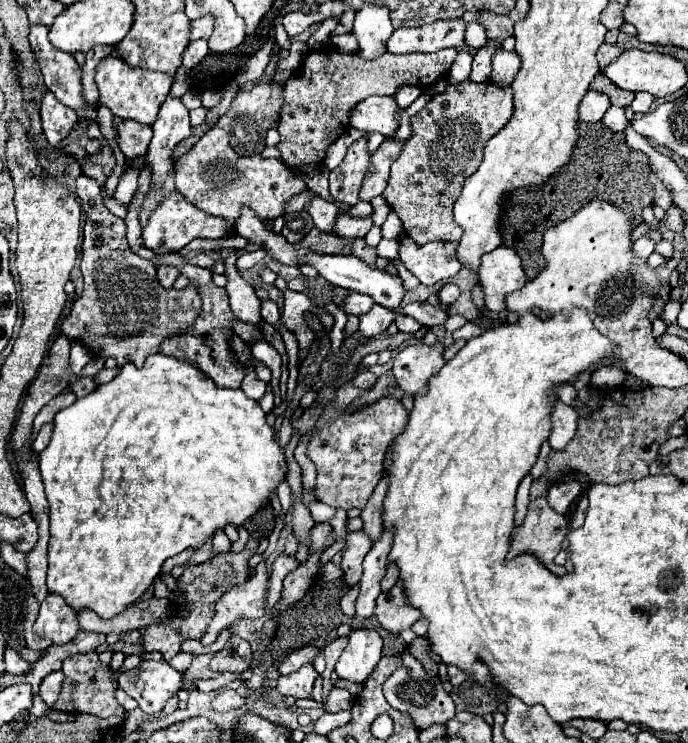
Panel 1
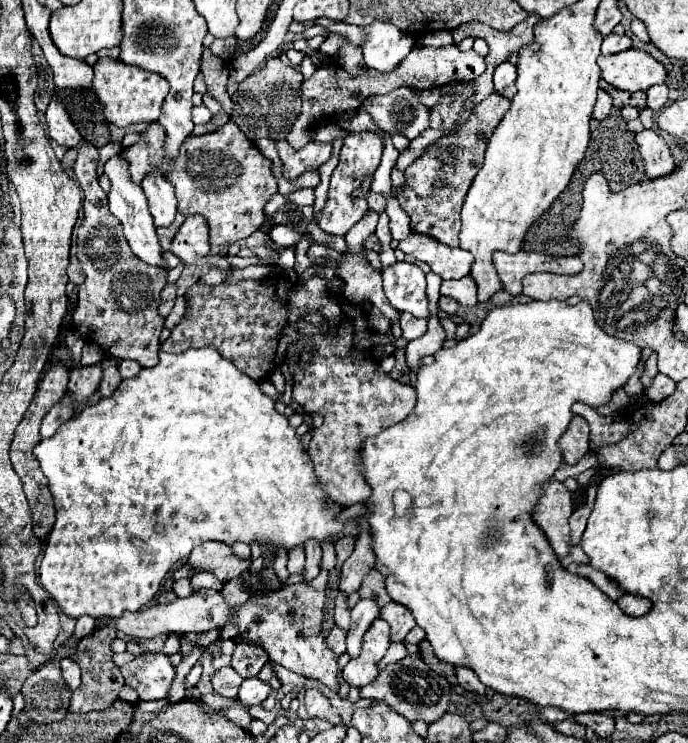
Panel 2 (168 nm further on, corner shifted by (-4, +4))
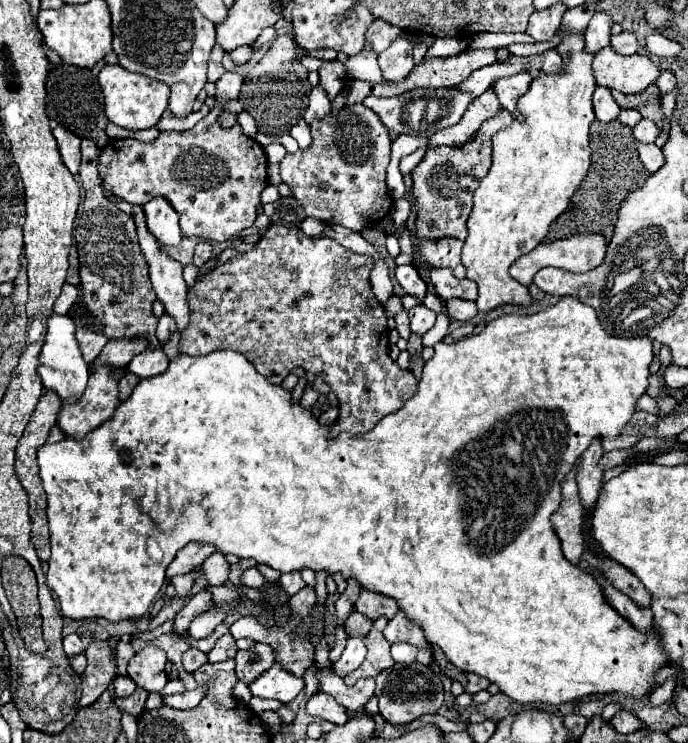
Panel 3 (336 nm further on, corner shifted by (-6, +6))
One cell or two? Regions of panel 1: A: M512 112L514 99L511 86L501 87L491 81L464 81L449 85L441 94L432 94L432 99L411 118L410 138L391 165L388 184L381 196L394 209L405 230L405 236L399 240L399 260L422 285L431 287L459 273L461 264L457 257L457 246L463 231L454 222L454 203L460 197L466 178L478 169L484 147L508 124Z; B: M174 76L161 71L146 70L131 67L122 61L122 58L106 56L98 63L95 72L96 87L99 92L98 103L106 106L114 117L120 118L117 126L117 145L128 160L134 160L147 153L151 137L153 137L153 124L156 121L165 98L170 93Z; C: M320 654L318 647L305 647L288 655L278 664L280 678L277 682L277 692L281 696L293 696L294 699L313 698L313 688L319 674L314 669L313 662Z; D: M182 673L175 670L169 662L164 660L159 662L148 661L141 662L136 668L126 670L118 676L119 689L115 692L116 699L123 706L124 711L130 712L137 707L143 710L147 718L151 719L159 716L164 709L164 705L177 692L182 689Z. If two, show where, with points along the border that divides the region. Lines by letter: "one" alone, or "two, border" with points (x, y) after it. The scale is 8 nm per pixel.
A: two, border (405, 235), (407, 234), (420, 244), (433, 240), (455, 241), (457, 243)
B: two, border (122, 121), (124, 119), (131, 119), (141, 123), (148, 123), (151, 126)
C: two, border (312, 663), (308, 662), (294, 672), (280, 675)
D: two, border (119, 689), (123, 689), (138, 706)

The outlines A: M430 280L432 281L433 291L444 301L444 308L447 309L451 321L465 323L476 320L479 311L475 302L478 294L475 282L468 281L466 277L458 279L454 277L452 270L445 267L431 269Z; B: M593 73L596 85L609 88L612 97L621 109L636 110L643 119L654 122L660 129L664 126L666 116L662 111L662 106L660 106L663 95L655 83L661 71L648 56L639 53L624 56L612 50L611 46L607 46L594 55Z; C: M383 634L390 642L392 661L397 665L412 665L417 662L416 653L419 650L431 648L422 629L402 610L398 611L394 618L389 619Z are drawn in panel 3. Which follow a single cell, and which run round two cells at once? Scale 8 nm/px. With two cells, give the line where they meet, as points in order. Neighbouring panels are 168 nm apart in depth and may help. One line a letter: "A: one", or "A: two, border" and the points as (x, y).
A: two, border (474, 301), (455, 297), (444, 302)
B: two, border (654, 83), (650, 83), (637, 94), (625, 94), (613, 89), (610, 90)
C: two, border (390, 644), (403, 641), (411, 644), (418, 650)

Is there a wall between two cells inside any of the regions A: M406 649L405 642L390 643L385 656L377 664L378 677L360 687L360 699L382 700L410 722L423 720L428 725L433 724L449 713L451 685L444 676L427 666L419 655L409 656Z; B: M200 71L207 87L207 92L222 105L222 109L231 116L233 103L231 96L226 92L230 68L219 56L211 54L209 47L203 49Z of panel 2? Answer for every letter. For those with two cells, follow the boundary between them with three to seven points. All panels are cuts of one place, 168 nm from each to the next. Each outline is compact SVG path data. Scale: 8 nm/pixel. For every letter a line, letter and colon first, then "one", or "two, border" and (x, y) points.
A: two, border (408, 656), (406, 655), (398, 661), (390, 663), (379, 672)
B: one

